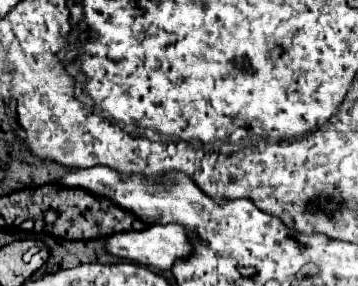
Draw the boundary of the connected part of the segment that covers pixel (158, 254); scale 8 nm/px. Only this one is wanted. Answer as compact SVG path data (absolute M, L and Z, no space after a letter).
M178 224L150 226L146 230L132 230L132 232L118 232L114 236L104 238L104 248L108 254L112 254L116 258L136 262L140 266L148 266L154 270L170 270L170 266L174 264L176 258L186 258L192 252L188 236L186 236L184 228L180 228Z

